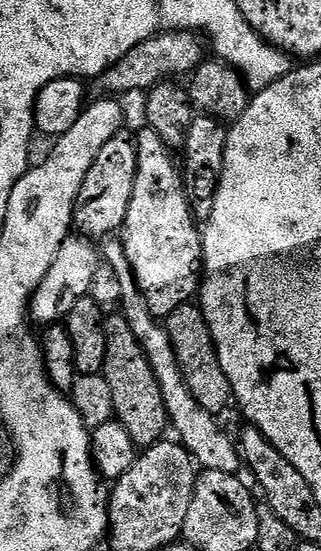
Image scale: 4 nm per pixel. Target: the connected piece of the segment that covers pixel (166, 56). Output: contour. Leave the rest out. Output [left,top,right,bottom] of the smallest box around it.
[99,30,205,94]

